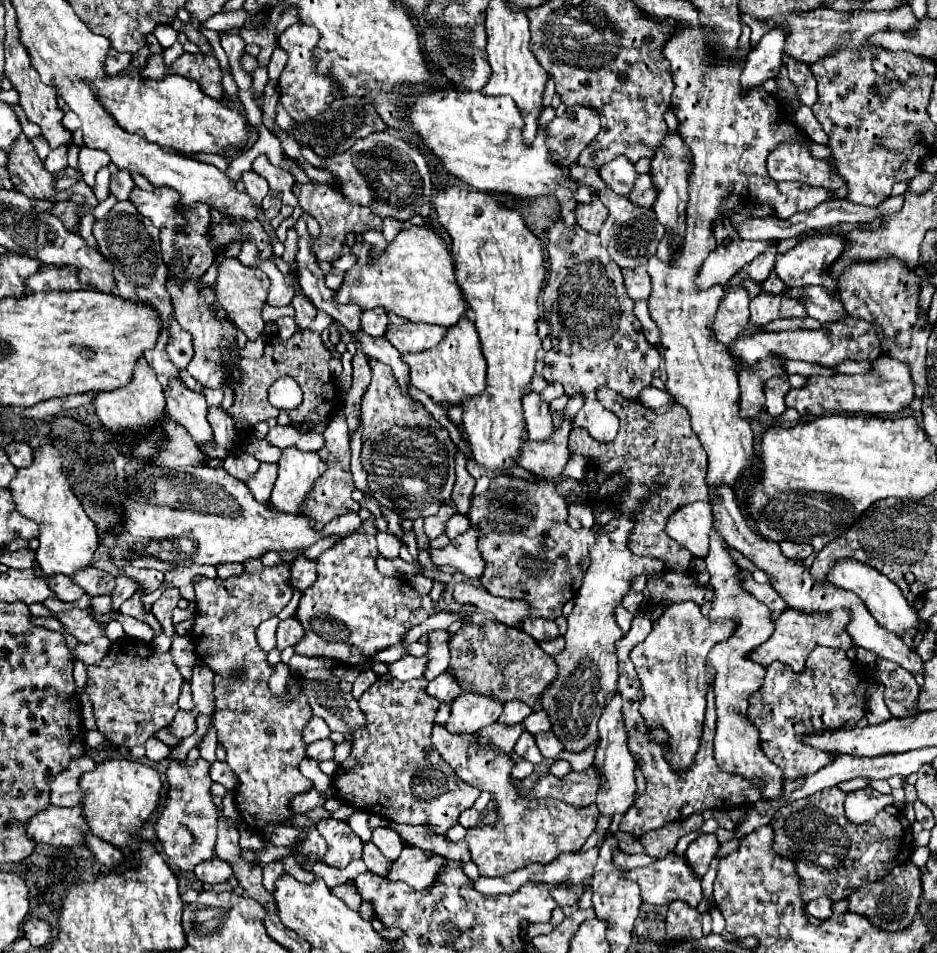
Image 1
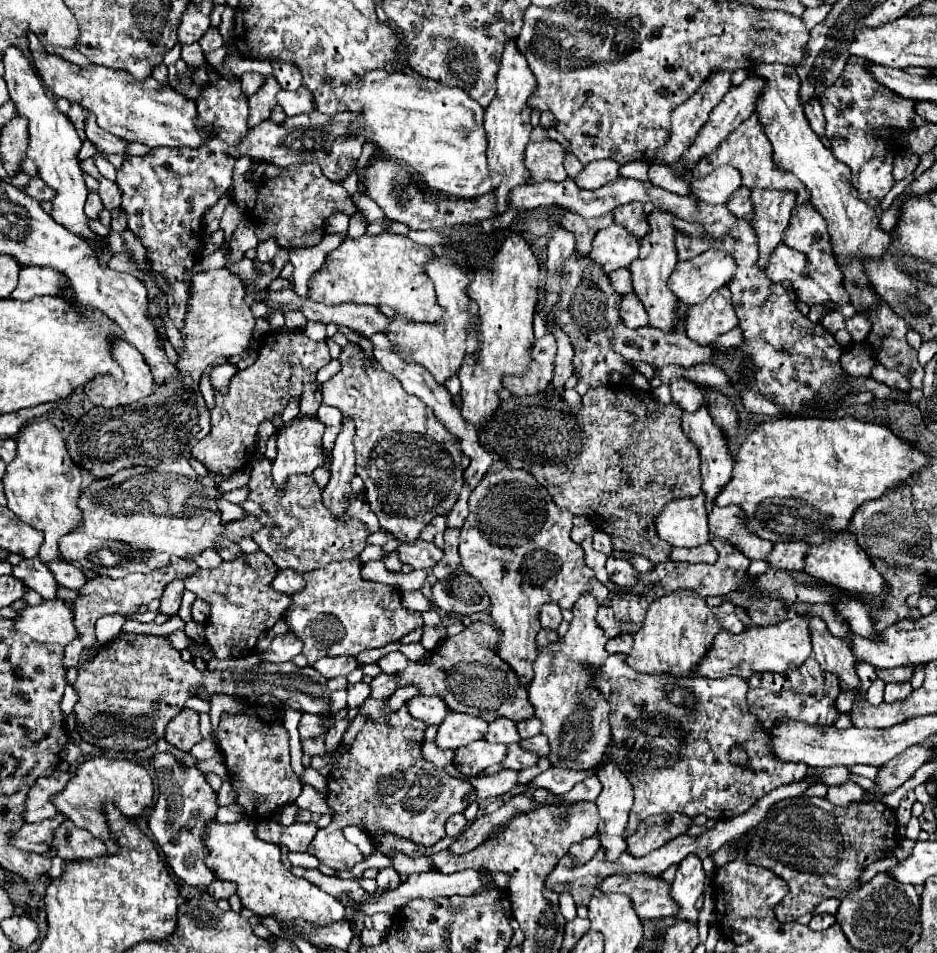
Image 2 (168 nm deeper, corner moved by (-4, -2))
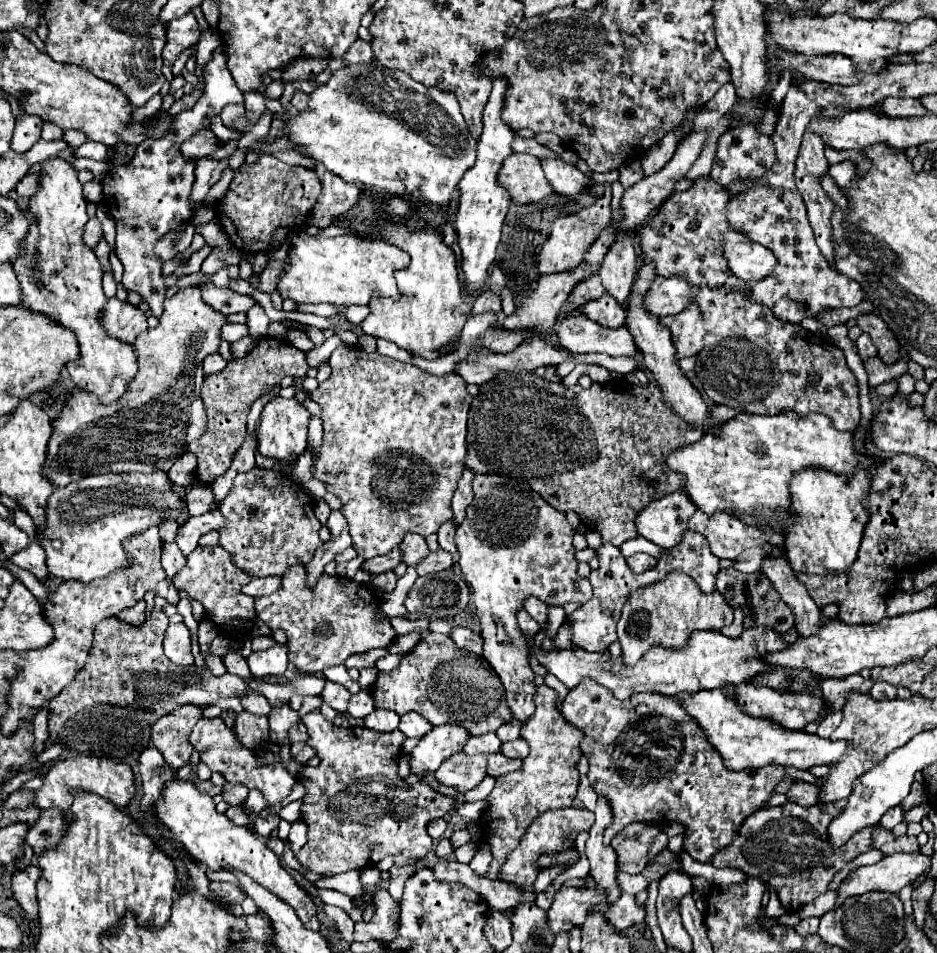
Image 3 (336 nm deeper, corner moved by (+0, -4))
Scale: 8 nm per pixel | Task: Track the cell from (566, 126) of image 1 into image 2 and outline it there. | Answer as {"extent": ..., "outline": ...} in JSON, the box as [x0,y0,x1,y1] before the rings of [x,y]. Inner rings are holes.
{"extent":[524,140,568,182],"outline":[[[542,140],[542,142],[528,142],[524,152],[524,166],[530,172],[534,182],[564,182],[568,178],[562,158],[566,150],[556,140]]]}

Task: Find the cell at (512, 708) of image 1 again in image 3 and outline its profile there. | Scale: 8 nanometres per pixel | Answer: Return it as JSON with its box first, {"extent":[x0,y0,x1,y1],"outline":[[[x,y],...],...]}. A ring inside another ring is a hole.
{"extent":[464,732,502,754],"outline":[[[490,732],[490,734],[482,734],[482,736],[472,736],[470,742],[464,746],[466,754],[492,754],[492,752],[500,752],[502,742],[500,738]]]}

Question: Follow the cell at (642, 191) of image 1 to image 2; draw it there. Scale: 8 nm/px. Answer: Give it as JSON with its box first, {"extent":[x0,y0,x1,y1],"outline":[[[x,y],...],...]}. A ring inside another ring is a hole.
{"extent":[614,202,648,238],"outline":[[[630,202],[626,206],[618,206],[614,210],[616,224],[624,226],[632,236],[644,238],[648,234],[648,220],[644,214],[644,206],[640,202]]]}

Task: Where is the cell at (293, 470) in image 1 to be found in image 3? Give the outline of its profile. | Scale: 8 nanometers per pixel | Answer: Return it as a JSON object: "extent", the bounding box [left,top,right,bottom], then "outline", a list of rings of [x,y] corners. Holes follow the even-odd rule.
{"extent":[258,398,310,460],"outline":[[[276,398],[268,402],[262,410],[262,420],[258,428],[258,450],[266,458],[274,460],[292,460],[300,456],[306,448],[308,438],[308,424],[310,424],[310,412],[296,400],[296,398]]]}

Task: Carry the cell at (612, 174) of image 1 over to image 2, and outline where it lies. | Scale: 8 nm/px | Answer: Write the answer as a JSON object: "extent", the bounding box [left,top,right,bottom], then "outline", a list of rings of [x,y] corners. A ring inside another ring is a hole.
{"extent":[572,160,618,190],"outline":[[[596,160],[590,162],[588,166],[584,166],[584,170],[574,176],[572,180],[576,182],[578,188],[582,190],[596,190],[602,184],[608,184],[610,180],[618,178],[618,164],[614,164],[612,160]]]}

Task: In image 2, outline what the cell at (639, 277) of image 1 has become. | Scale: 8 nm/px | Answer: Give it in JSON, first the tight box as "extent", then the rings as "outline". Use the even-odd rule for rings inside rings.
{"extent":[608,268,632,294],"outline":[[[620,268],[620,270],[610,272],[610,274],[608,274],[608,280],[610,280],[610,286],[612,286],[618,294],[628,294],[628,292],[632,292],[632,280],[630,280],[628,268]]]}

